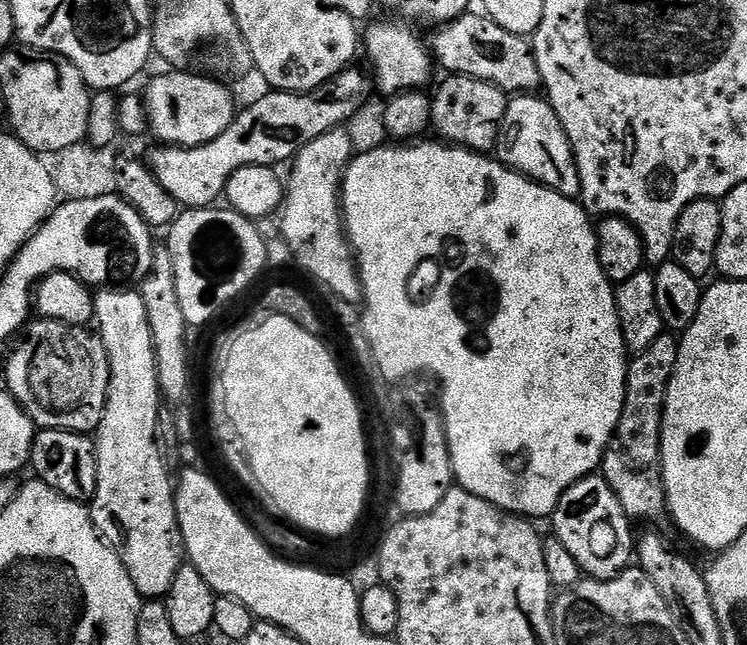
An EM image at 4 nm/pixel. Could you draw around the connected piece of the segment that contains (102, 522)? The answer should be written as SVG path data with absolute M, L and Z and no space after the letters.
M120 286L97 291L95 298L94 324L106 350L106 358L110 362L110 382L102 422L94 433L98 486L90 501L92 524L104 543L120 555L120 561L126 566L141 597L163 598L168 595L176 571L181 566L182 541L180 527L176 521L174 480L162 466L161 455L157 453L155 445L155 426L158 425L158 414L162 407L162 393L156 369L156 347L146 314L146 302L142 302L139 291L125 290Z

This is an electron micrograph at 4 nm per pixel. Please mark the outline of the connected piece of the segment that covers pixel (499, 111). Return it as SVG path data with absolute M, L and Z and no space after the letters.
M449 75L446 79L432 96L432 128L440 135L437 137L453 146L470 148L473 152L491 153L500 135L509 93L496 84L470 76Z

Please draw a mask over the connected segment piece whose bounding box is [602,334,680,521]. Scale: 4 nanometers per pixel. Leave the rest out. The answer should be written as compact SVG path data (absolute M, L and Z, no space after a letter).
M661 334L646 346L646 350L635 353L628 361L626 374L626 398L622 406L622 418L614 430L612 440L604 452L602 475L604 481L614 490L622 510L633 521L665 519L664 479L660 469L660 435L662 434L662 414L666 390L670 386L670 378L674 374L674 362L678 362L680 341L675 335Z

